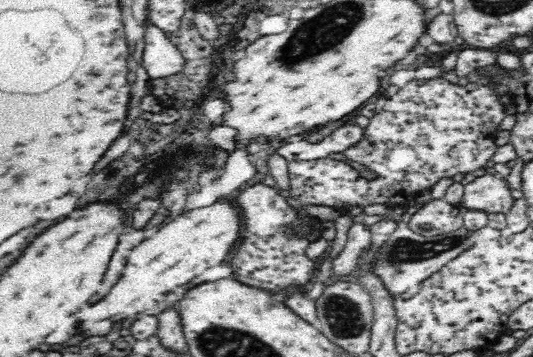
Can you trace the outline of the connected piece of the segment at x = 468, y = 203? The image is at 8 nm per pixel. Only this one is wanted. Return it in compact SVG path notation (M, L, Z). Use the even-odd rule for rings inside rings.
M486 173L464 185L464 202L459 208L508 214L515 200L508 182L498 174Z

